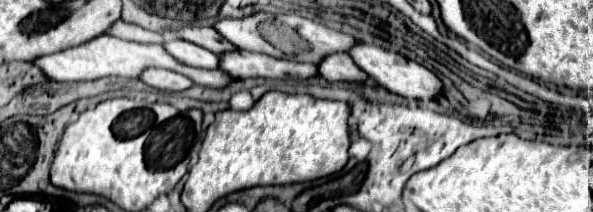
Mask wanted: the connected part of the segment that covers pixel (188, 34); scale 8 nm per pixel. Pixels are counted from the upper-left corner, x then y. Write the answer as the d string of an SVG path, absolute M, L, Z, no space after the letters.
M182 27L176 29L176 35L180 39L198 43L200 47L206 47L216 55L222 55L226 51L236 51L236 47L230 41L226 41L214 27Z

